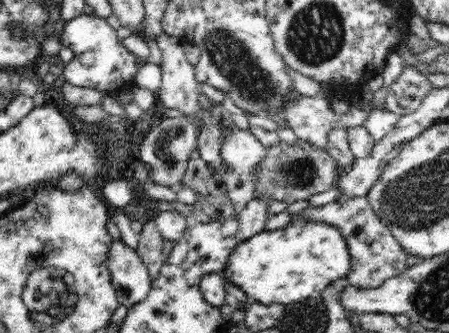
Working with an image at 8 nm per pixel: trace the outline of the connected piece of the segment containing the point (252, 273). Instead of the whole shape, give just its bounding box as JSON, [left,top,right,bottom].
[220,220,350,306]

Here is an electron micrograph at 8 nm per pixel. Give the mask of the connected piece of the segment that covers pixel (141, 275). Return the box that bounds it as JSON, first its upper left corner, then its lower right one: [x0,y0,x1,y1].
[108,241,153,309]

